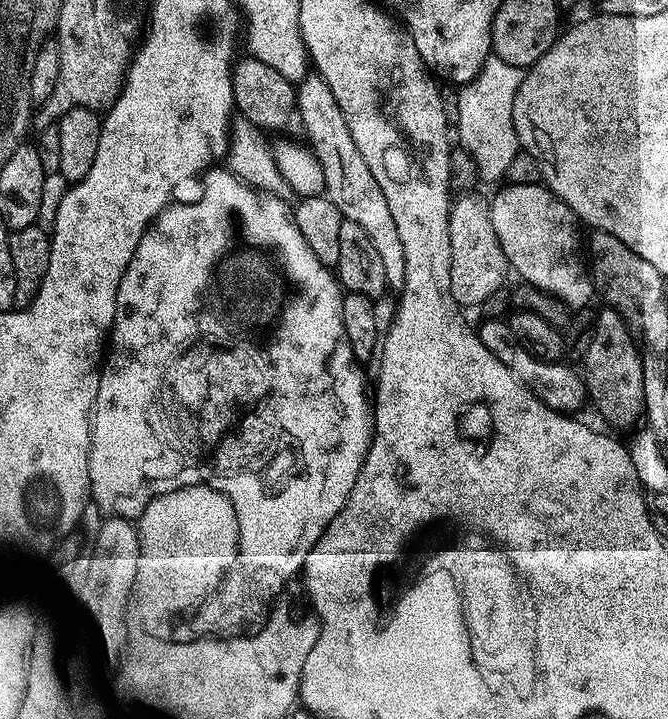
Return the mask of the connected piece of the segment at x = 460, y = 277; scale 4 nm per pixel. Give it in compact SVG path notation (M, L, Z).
M460 194L452 201L450 218L450 290L462 306L483 305L494 290L505 287L504 275L509 275L510 265L504 257L498 234L494 234L492 206L477 194Z

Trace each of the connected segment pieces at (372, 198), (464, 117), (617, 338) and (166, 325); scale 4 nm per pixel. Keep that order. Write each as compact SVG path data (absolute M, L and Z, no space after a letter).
M309 74L304 77L296 90L296 110L299 121L302 124L304 122L308 138L312 142L310 150L322 166L324 192L328 200L338 206L345 220L358 222L358 226L366 230L382 258L388 288L393 293L402 293L405 288L406 250L402 246L402 237L398 234L398 225L390 215L390 206L386 202L386 194L382 194L382 186L374 182L370 166L366 166L358 146L354 146L350 126L346 126L346 118L335 101L334 94L330 94L330 86L326 86L321 76Z
M491 56L479 74L461 87L458 98L459 145L475 158L480 180L494 182L507 175L510 164L521 151L520 139L514 128L513 108L518 89L524 81L523 69Z
M610 307L601 309L594 316L590 346L582 353L582 377L597 410L610 423L620 424L623 420L634 419L636 415L639 417L644 411L644 367L640 345L624 319Z
M215 168L204 173L199 196L191 202L173 203L148 225L122 276L110 347L102 361L100 385L92 407L90 496L95 503L123 512L126 506L140 508L140 503L149 500L152 492L164 492L164 488L176 488L176 484L188 484L188 480L216 480L220 488L228 488L236 496L240 528L244 528L248 548L264 548L268 552L268 564L280 568L280 572L299 573L306 554L314 550L326 526L346 506L346 498L350 498L350 490L358 482L374 427L370 396L364 393L364 376L356 369L358 361L350 350L350 342L346 342L346 330L342 326L344 292L333 269L318 262L318 254L306 246L306 238L302 238L302 230L298 230L289 205L287 208L279 195L265 195L263 204L259 191L248 187L229 170Z

